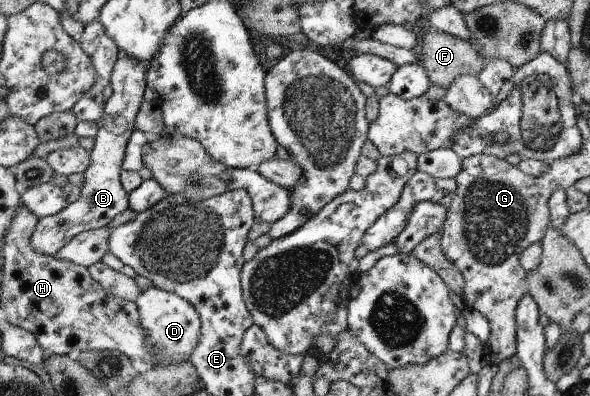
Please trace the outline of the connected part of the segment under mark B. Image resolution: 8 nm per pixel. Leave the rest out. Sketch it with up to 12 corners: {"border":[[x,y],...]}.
{"border":[[122,55],[98,121],[83,198],[45,217],[36,251],[58,256],[130,206],[125,150],[144,101],[147,66]]}

